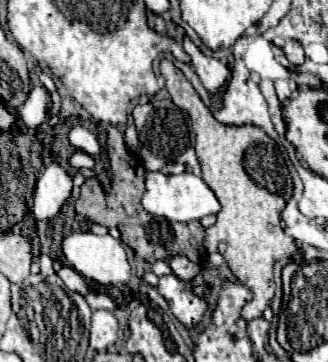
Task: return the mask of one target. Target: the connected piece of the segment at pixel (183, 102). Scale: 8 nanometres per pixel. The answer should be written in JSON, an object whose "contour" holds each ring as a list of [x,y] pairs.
{"contour":[[[163,60],[159,70],[165,78],[165,86],[173,104],[187,112],[193,122],[195,152],[203,170],[203,180],[221,204],[217,222],[205,228],[203,246],[207,254],[219,252],[241,284],[251,290],[253,298],[241,310],[241,318],[251,322],[263,314],[273,298],[273,262],[281,256],[293,256],[297,252],[295,242],[283,232],[279,224],[281,210],[293,192],[289,170],[277,152],[275,142],[267,138],[263,130],[257,130],[255,126],[221,126],[205,108],[187,78],[173,66],[173,62]]]}

